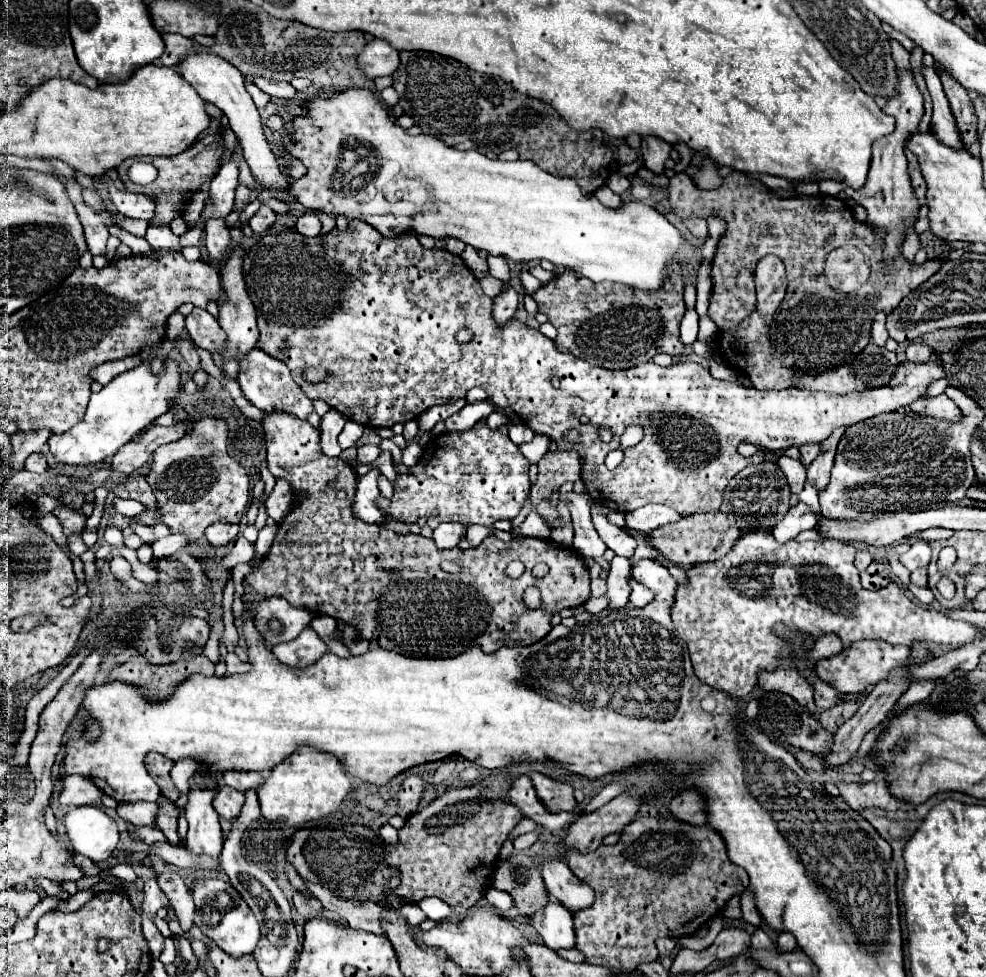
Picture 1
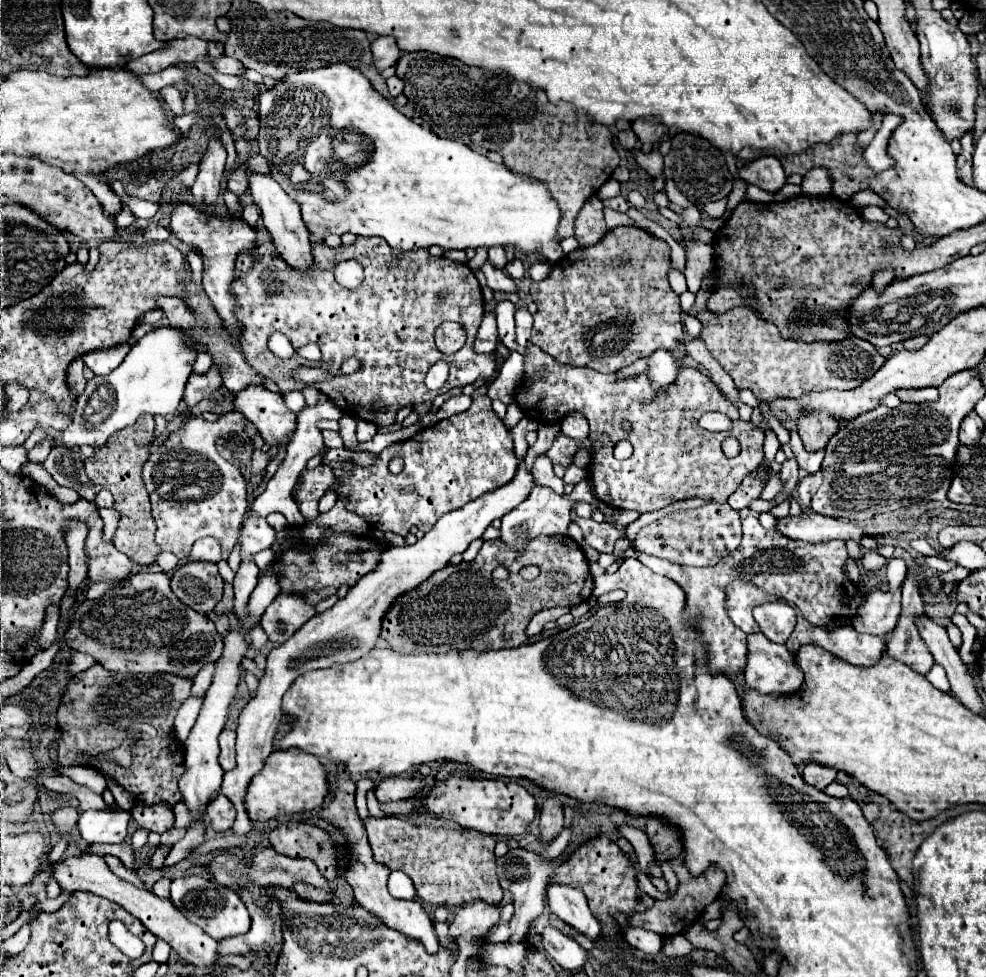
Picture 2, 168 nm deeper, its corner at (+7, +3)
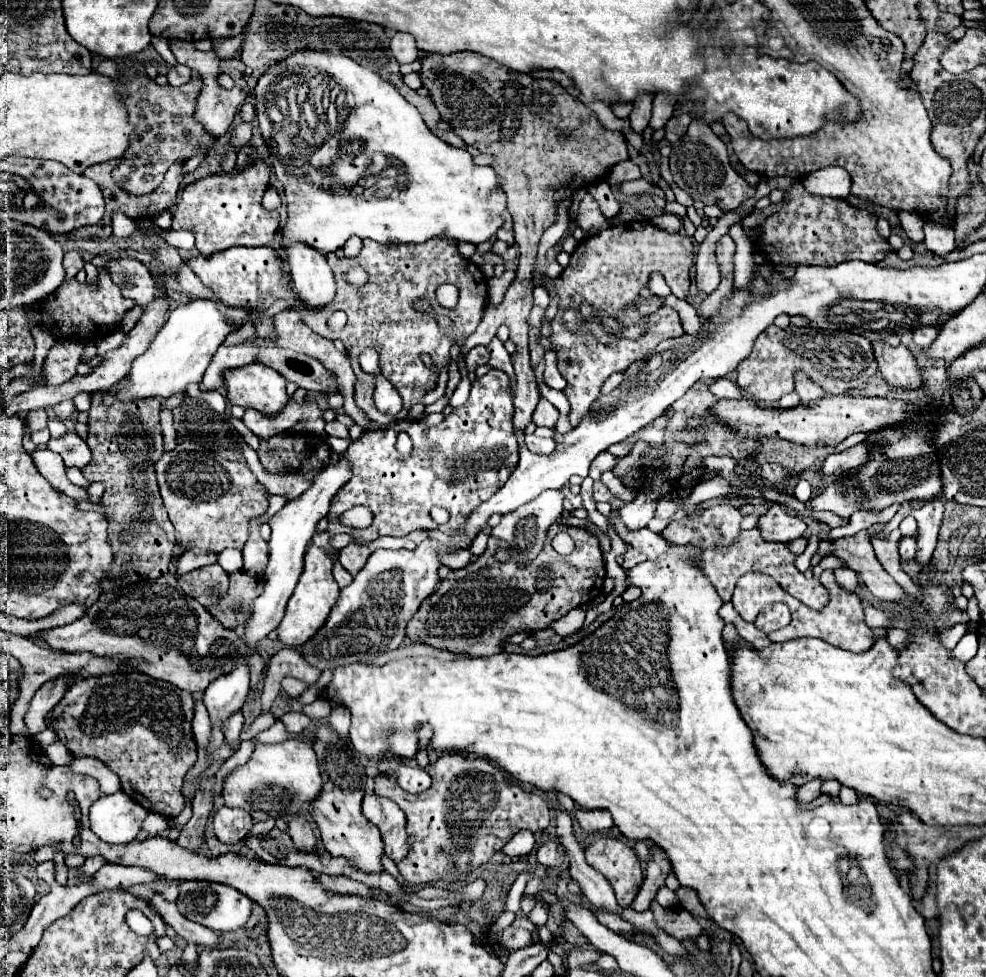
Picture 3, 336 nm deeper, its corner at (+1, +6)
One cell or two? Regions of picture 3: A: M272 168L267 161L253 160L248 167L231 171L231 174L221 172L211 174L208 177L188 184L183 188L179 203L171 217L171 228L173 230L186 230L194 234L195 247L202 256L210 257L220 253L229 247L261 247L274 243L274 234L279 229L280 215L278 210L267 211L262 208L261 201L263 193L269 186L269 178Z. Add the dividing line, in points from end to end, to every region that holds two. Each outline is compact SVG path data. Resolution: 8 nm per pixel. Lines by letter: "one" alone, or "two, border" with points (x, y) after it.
A: one

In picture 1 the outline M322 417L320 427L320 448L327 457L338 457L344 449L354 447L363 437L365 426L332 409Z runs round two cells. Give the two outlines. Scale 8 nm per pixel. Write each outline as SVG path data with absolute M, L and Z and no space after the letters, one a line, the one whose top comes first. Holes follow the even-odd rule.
M332 409L322 417L320 427L320 448L327 457L338 457L344 450L338 443L338 435L345 424L349 422L348 417L339 414L339 411Z
M349 421L343 427L343 430L338 435L338 443L341 445L341 448L348 449L354 447L355 443L363 437L365 431L365 426L354 421Z

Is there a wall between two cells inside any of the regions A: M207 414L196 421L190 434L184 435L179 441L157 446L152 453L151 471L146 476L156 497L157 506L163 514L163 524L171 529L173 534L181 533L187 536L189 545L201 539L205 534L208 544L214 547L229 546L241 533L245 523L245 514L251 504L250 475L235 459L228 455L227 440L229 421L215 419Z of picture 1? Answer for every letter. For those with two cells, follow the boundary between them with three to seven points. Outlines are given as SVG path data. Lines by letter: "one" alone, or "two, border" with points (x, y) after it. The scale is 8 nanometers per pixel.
A: two, border (241, 525), (226, 520), (216, 520), (204, 531), (205, 533)

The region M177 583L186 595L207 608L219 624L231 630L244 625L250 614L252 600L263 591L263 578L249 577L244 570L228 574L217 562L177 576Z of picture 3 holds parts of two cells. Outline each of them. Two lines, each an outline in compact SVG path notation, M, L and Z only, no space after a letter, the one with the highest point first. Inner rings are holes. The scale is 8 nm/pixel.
M216 562L177 576L177 583L186 595L208 608L220 602L228 592L229 574Z
M244 570L229 574L228 592L222 600L215 605L210 605L207 609L226 629L234 630L235 627L243 626L250 614L252 600L258 598L263 591L263 578L249 577Z

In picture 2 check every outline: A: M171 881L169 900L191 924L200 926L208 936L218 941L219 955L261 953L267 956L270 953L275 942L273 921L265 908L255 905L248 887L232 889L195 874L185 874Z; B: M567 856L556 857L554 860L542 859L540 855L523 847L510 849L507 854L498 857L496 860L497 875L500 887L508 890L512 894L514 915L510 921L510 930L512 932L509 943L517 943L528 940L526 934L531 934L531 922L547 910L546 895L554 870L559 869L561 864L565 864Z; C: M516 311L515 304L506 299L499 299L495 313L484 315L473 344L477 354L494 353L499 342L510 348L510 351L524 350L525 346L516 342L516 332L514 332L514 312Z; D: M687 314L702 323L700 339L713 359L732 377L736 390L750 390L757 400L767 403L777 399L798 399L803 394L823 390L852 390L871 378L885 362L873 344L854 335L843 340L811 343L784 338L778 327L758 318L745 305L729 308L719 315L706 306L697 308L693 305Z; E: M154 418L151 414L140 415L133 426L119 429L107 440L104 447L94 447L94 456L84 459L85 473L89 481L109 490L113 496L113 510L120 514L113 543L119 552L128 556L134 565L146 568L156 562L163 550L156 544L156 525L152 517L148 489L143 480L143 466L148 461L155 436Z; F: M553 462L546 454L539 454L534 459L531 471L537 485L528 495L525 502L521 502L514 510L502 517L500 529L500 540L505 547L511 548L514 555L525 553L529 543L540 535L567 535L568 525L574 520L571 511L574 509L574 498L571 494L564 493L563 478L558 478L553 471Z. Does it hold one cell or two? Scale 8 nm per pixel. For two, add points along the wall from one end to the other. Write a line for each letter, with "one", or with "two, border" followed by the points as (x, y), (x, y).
A: two, border (237, 889), (237, 893), (248, 909), (250, 925), (244, 933), (218, 941)
B: one
C: two, border (495, 313), (496, 331), (500, 341)
D: one
E: one
F: two, border (537, 485), (549, 486), (555, 491), (564, 494)

